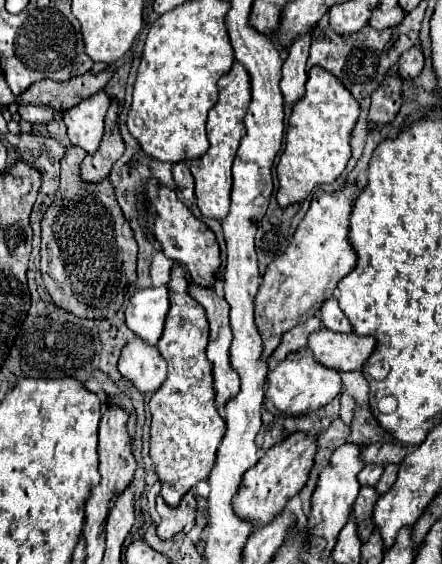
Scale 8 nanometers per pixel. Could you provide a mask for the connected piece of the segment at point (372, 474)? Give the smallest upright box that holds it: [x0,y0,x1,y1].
[358,464,382,486]

